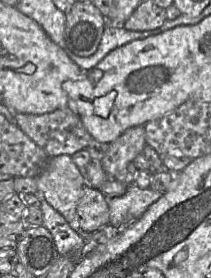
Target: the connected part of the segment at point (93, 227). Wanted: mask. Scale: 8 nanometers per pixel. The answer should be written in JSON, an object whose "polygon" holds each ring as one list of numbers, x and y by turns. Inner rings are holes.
{"polygon":[[88,184,83,187,76,212,84,233,95,233,109,224,108,199]]}

